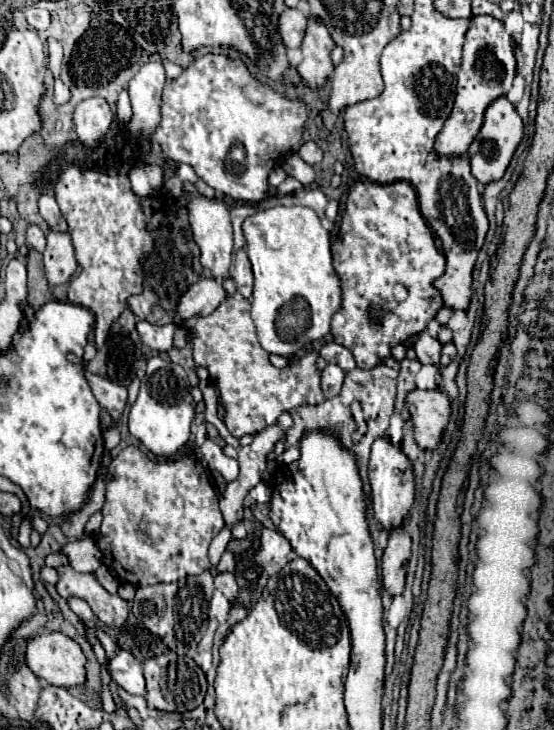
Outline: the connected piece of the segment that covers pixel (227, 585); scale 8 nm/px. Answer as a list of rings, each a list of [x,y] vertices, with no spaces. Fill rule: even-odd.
[[[221,573],[215,577],[215,587],[231,601],[237,603],[237,595],[239,595],[239,585],[233,573]]]

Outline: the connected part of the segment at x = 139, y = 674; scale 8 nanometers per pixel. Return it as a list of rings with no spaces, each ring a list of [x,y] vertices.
[[[119,649],[119,653],[109,659],[109,673],[111,673],[111,679],[119,687],[123,687],[127,693],[143,697],[146,695],[146,683],[141,663],[129,651]]]

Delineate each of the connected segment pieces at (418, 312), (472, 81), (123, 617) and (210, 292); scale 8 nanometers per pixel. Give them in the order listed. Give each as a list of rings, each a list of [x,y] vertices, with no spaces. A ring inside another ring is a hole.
[[[357,181],[351,187],[345,201],[345,211],[341,215],[339,237],[333,243],[333,267],[341,279],[343,301],[339,311],[331,319],[331,333],[335,337],[335,343],[351,349],[357,367],[369,369],[371,365],[379,365],[385,357],[391,357],[391,349],[403,343],[407,337],[425,331],[427,323],[443,305],[433,283],[445,273],[445,257],[435,247],[433,233],[419,211],[417,193],[411,185],[379,185],[371,181]],[[397,285],[403,285],[407,289],[407,295],[401,301],[395,299],[393,289]]]
[[[487,15],[471,17],[469,29],[465,33],[465,47],[463,47],[463,61],[457,75],[457,99],[443,133],[439,133],[435,141],[435,151],[443,155],[465,155],[471,141],[477,137],[487,107],[509,93],[513,79],[517,73],[517,59],[515,59],[515,41],[505,31],[505,25]]]
[[[61,565],[57,573],[59,573],[57,593],[63,599],[67,597],[85,599],[91,605],[95,617],[107,627],[121,627],[127,621],[129,615],[127,601],[123,601],[119,595],[107,593],[91,573],[77,573],[69,565]]]
[[[203,277],[199,283],[191,285],[191,289],[187,289],[187,293],[179,299],[177,313],[181,319],[207,315],[213,313],[225,297],[227,291],[219,281],[215,281],[213,277]]]

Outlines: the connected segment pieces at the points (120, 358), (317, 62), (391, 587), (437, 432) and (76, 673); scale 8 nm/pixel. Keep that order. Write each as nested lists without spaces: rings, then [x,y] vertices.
[[[127,307],[111,325],[107,337],[107,377],[129,387],[135,377],[135,363],[141,359],[141,337],[135,329],[135,315]]]
[[[309,17],[307,33],[301,45],[303,61],[299,63],[297,71],[307,81],[309,87],[321,87],[325,79],[333,73],[331,63],[331,49],[335,47],[335,41],[329,35],[327,25],[321,19]]]
[[[405,527],[393,529],[389,533],[389,545],[381,559],[383,587],[391,597],[397,597],[405,589],[405,569],[411,557],[411,537]]]
[[[413,389],[405,399],[411,413],[413,435],[421,449],[435,449],[451,415],[449,397],[441,389]]]
[[[59,631],[31,637],[25,649],[27,667],[57,687],[85,683],[85,655],[81,647]]]

